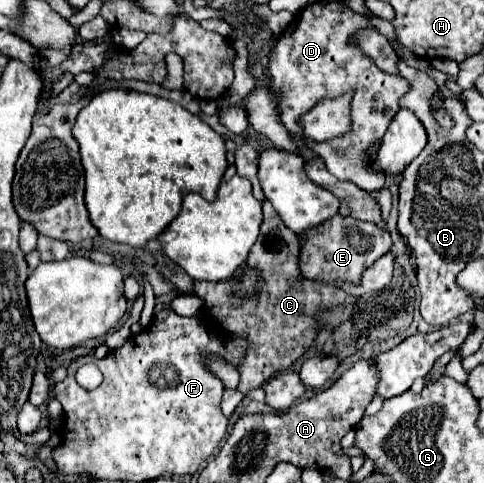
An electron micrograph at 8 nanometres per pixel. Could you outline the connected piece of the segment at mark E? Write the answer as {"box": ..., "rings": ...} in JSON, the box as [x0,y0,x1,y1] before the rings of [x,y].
{"box":[298,213,392,287],"rings":[[[336,213],[328,221],[306,229],[300,235],[300,255],[298,265],[306,279],[324,281],[334,287],[342,287],[344,283],[360,283],[360,275],[370,267],[380,255],[390,251],[392,237],[388,231],[378,231],[372,223],[362,223],[354,217],[344,217]]]}

